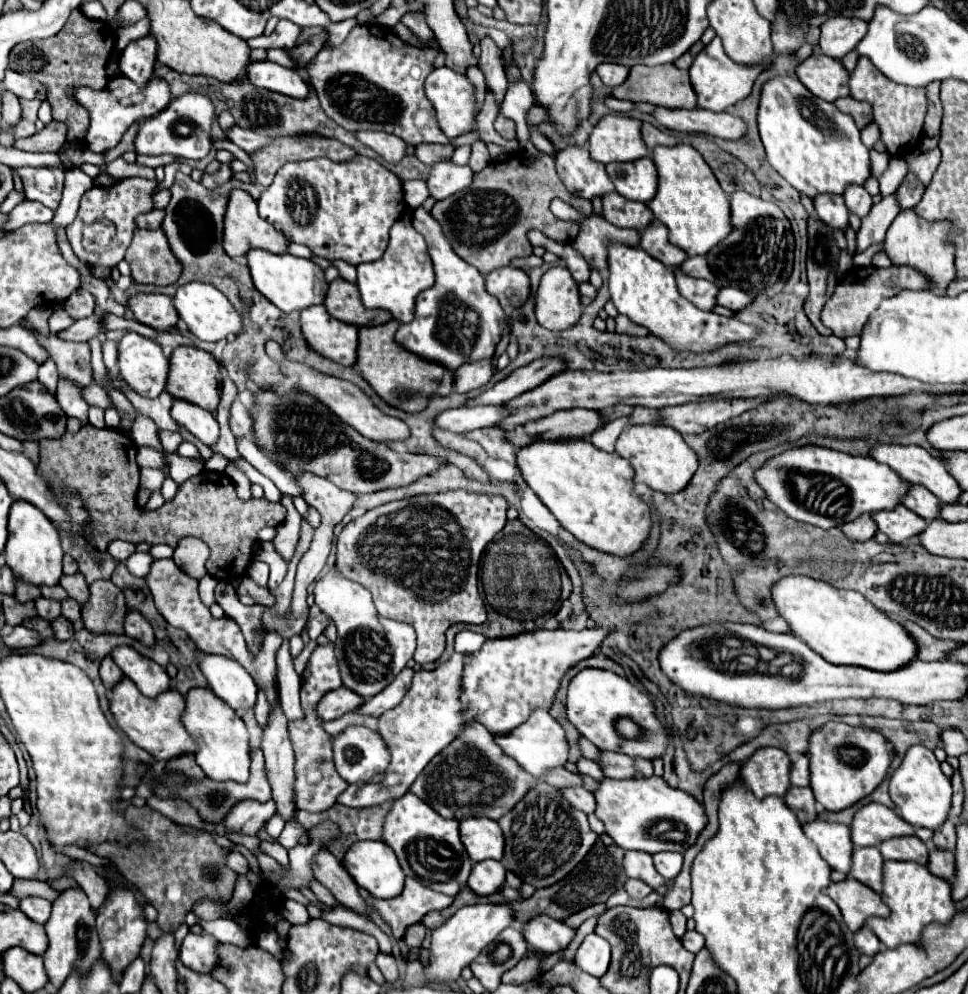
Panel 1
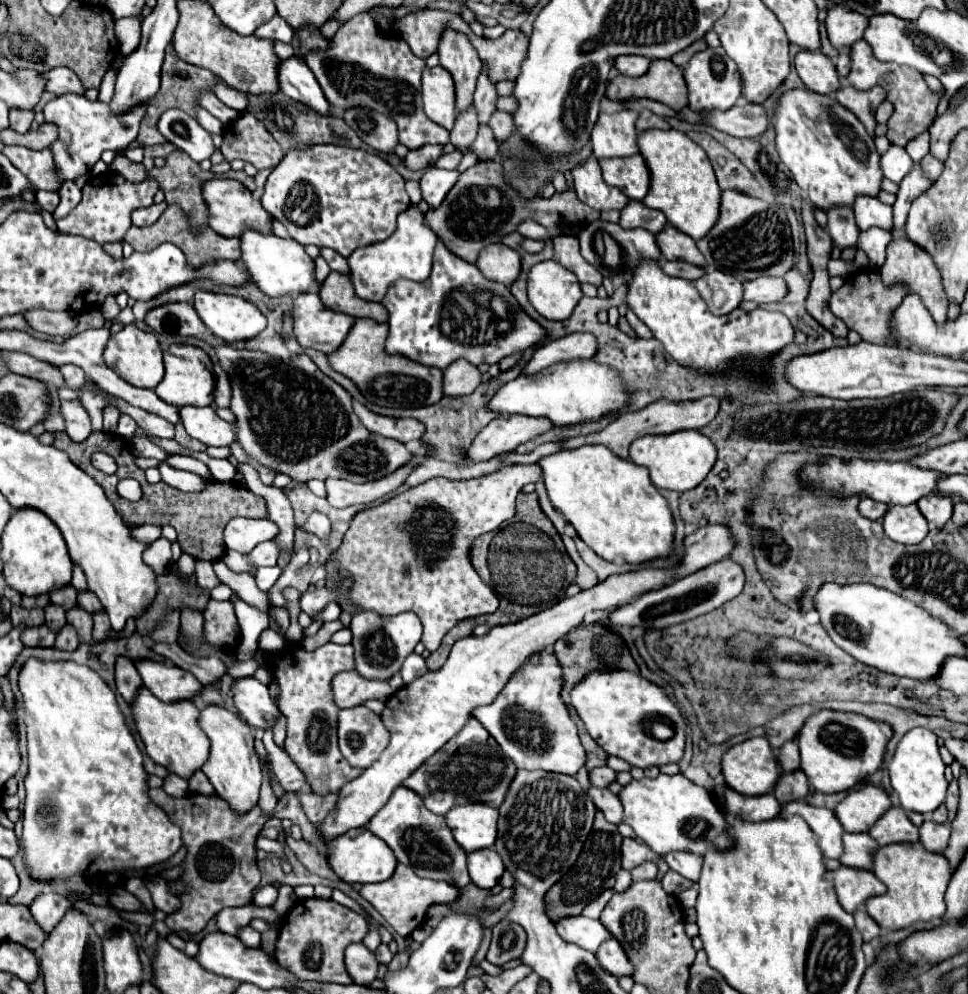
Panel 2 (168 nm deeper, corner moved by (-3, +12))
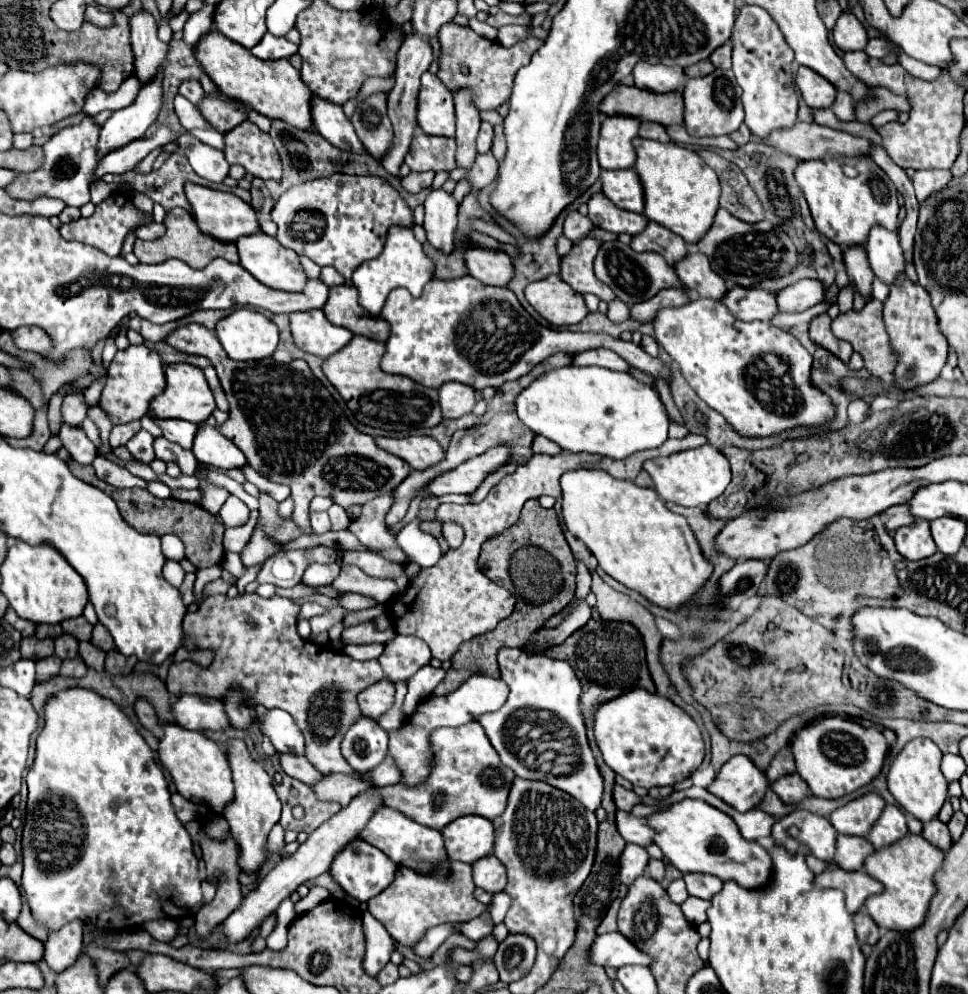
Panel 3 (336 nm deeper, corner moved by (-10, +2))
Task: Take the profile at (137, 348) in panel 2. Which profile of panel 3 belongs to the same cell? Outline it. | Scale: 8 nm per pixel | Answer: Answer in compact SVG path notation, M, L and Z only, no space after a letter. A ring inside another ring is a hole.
M130 345L124 351L116 351L108 369L108 381L102 391L100 405L108 411L108 415L112 415L112 423L120 425L144 417L150 409L150 401L164 389L166 389L166 375L160 355L148 349L146 345Z

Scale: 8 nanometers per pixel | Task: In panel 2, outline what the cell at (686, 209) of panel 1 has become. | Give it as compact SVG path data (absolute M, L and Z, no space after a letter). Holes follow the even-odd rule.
M675 129L641 131L637 137L637 145L651 175L649 193L645 195L643 203L651 209L663 211L669 223L691 239L699 241L701 237L705 237L705 233L709 233L719 217L721 201L721 189L705 151L685 133Z

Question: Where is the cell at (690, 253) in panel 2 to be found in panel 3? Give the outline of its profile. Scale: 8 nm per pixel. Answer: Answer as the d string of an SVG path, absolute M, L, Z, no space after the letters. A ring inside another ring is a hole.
M688 253L674 265L674 269L684 287L692 287L698 297L720 299L720 295L726 291L724 279L712 271L708 259L702 253Z

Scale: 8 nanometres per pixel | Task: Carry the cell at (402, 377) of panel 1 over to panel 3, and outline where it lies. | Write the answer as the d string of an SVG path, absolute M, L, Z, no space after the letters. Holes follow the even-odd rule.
M358 335L336 355L328 357L322 365L322 371L340 391L352 413L370 427L380 427L386 431L408 431L438 425L442 421L438 391L424 387L410 377L384 373L380 369L384 349L386 343Z

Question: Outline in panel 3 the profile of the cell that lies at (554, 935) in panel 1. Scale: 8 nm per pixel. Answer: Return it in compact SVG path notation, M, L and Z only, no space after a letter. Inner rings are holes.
M618 931L596 935L590 949L588 949L588 959L594 965L614 967L614 969L618 969L622 965L630 965L630 963L638 963L638 965L648 965L650 963L648 957L642 951L638 951Z

